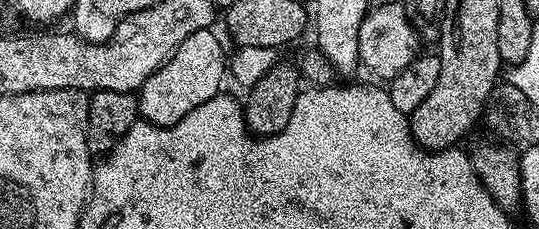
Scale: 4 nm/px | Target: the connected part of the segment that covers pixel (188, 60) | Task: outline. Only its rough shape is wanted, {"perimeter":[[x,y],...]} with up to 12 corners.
{"perimeter":[[216,30],[191,33],[147,77],[139,115],[175,125],[227,79]]}

